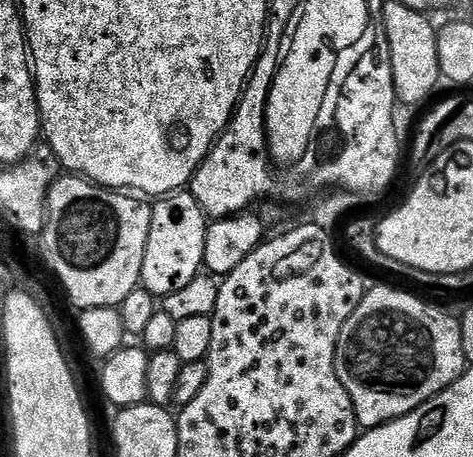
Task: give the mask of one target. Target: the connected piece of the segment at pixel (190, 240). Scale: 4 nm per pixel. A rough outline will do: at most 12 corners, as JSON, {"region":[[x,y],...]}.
{"region":[[188,191],[153,202],[141,288],[155,299],[203,272],[208,218]]}

